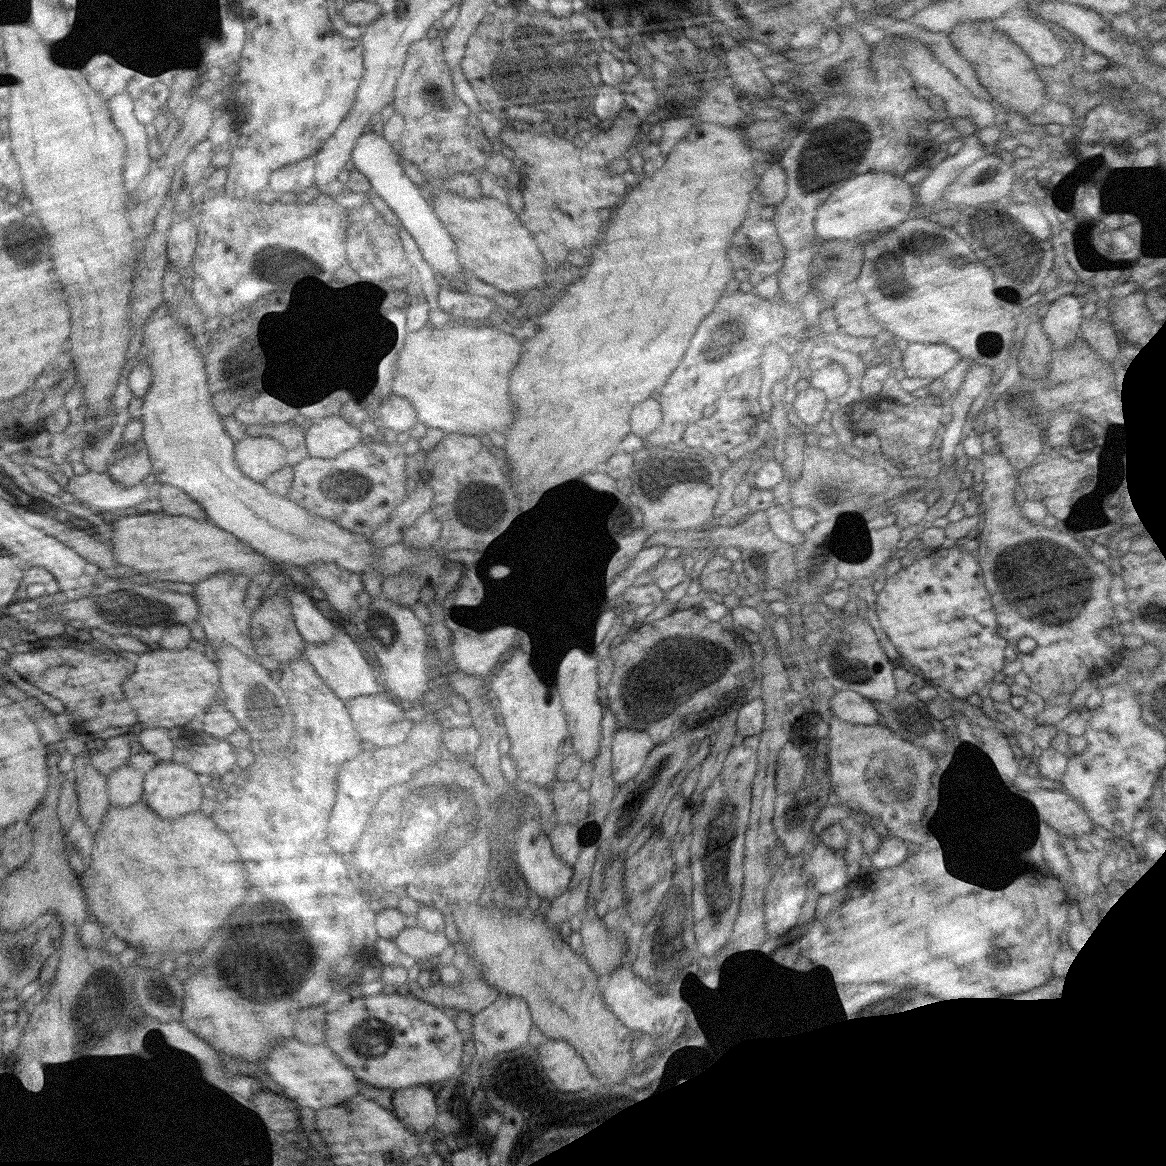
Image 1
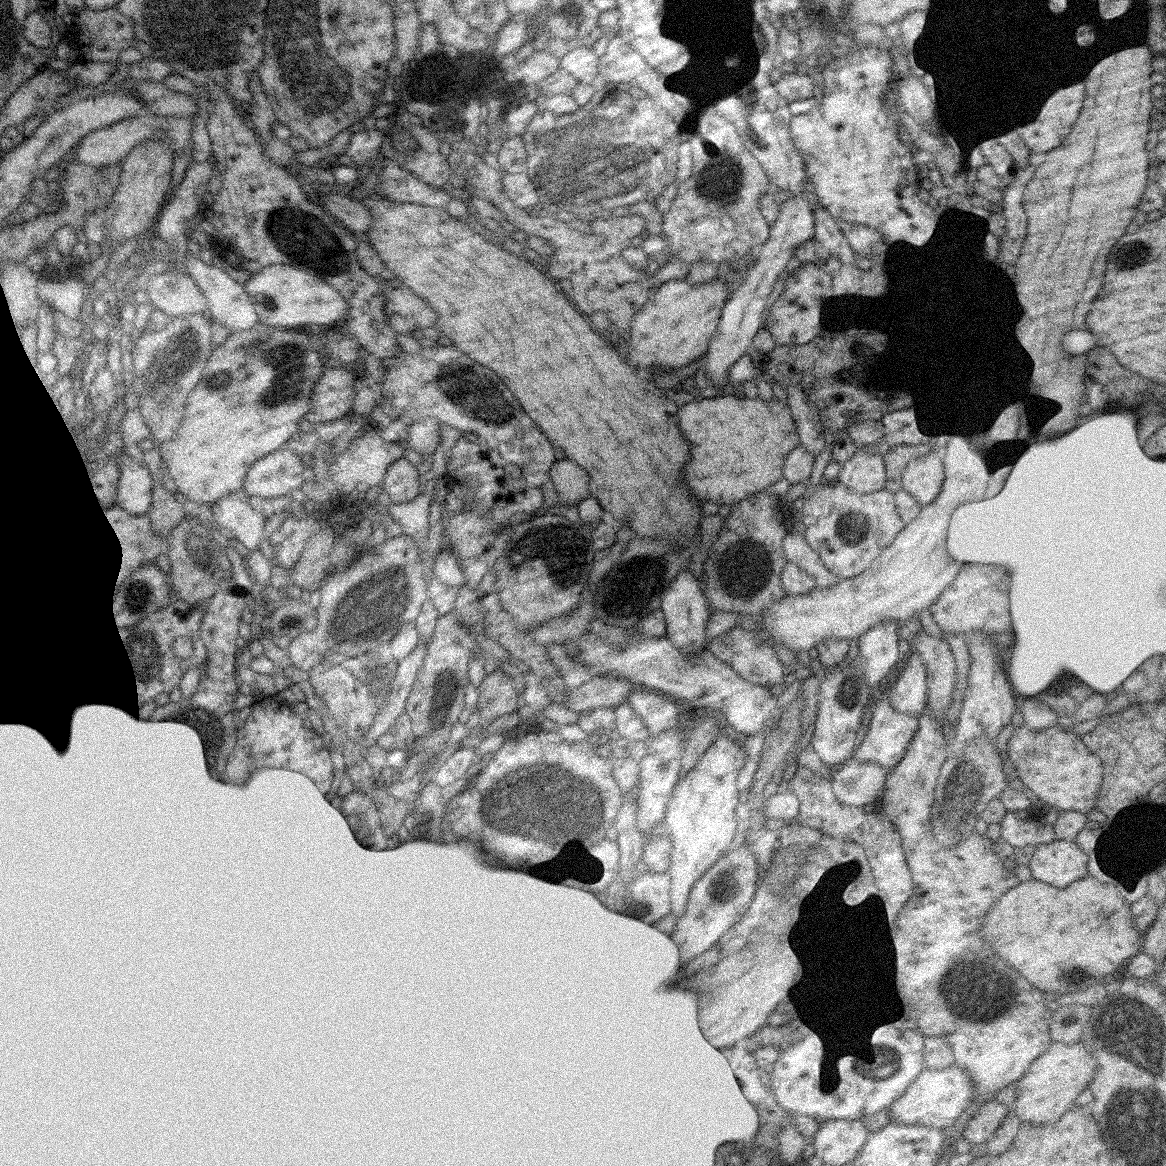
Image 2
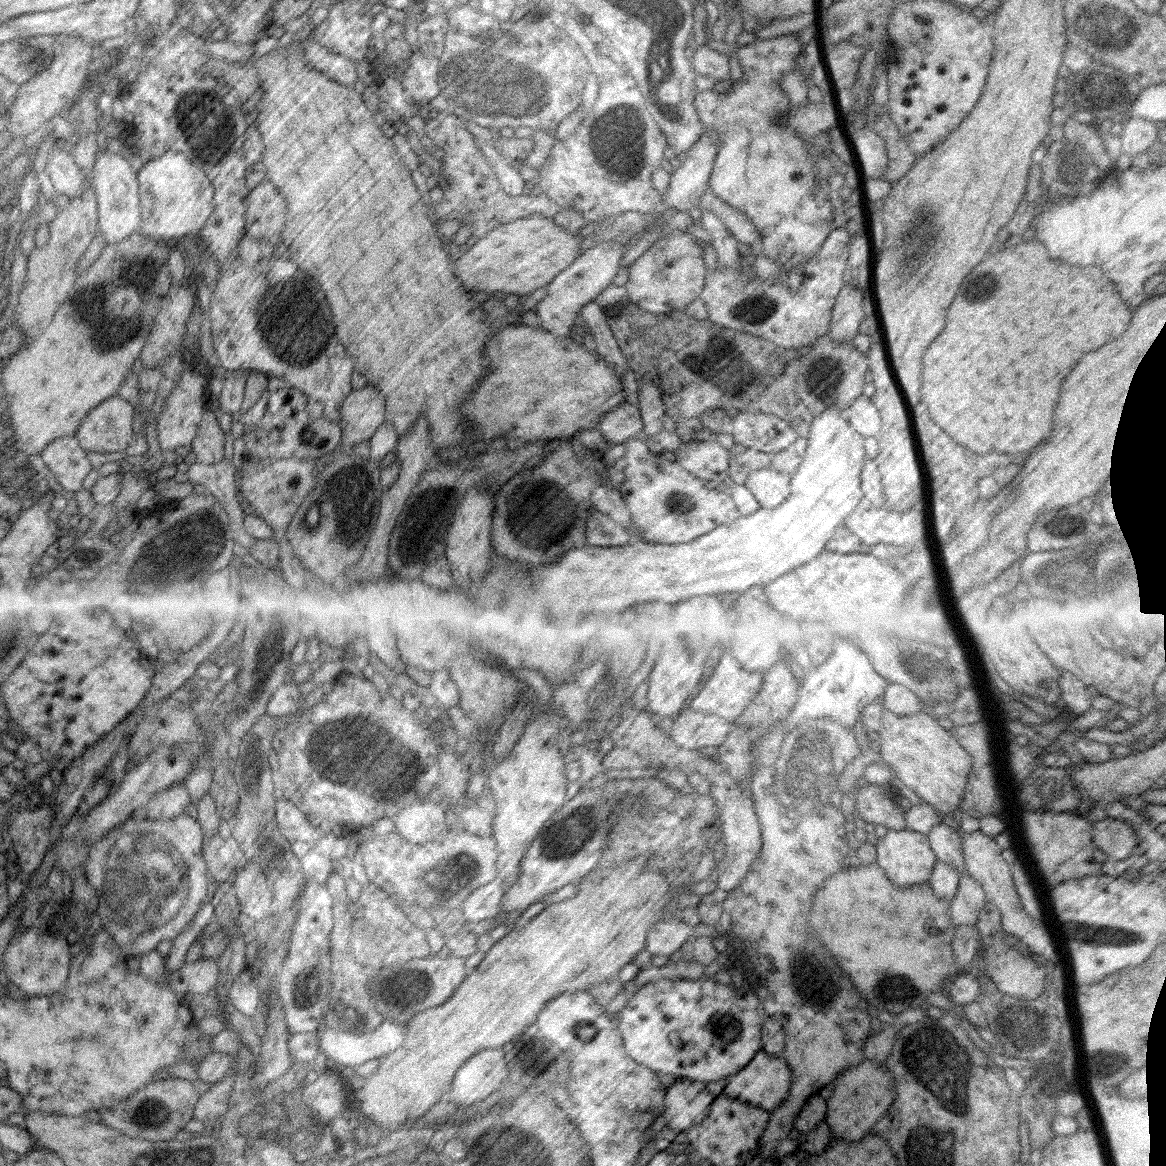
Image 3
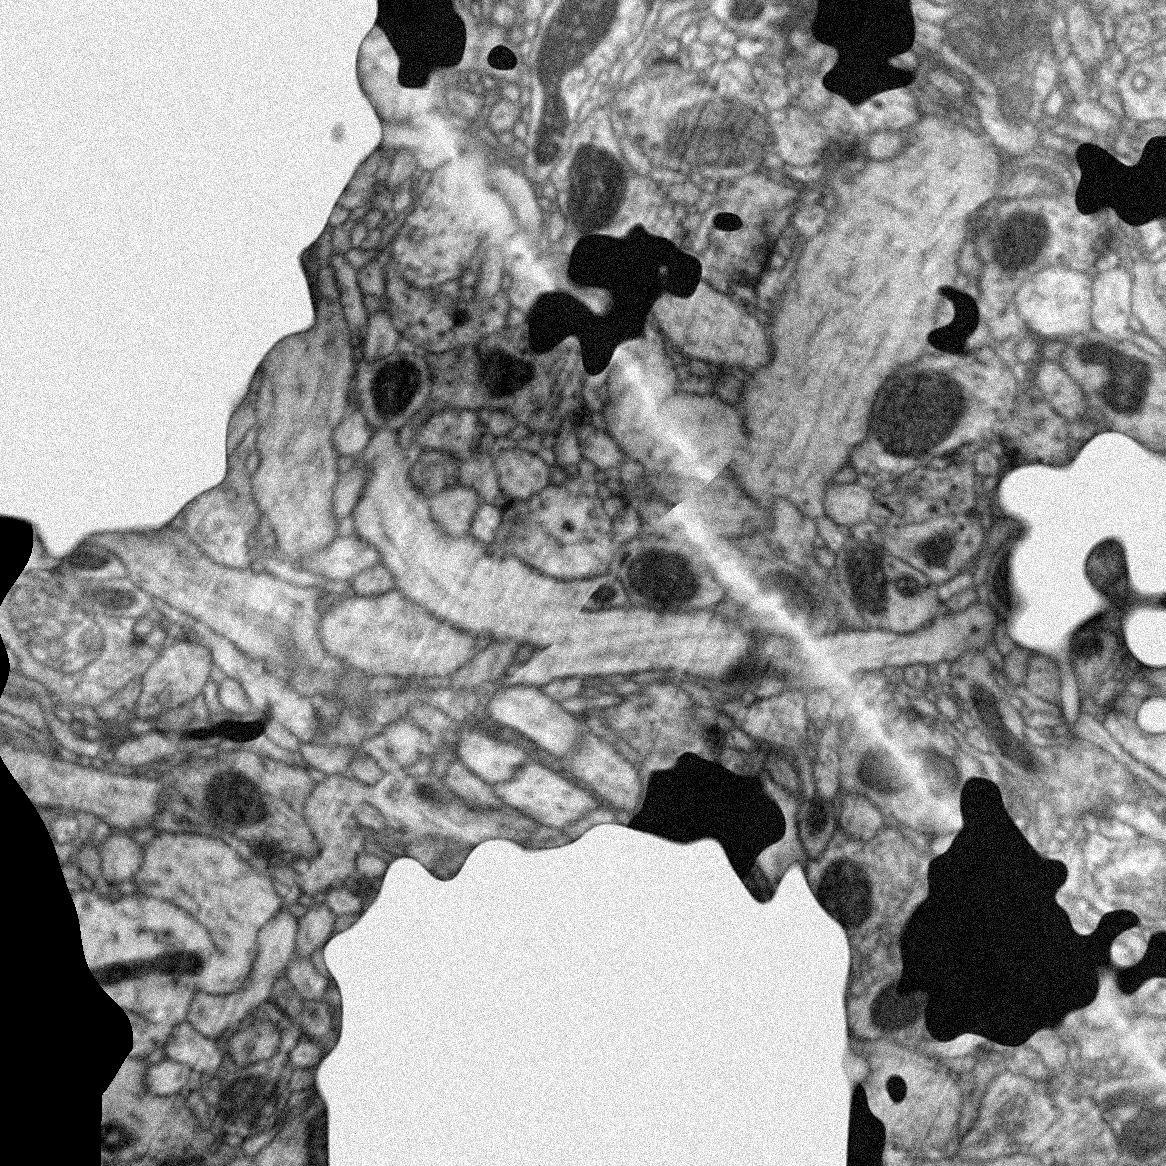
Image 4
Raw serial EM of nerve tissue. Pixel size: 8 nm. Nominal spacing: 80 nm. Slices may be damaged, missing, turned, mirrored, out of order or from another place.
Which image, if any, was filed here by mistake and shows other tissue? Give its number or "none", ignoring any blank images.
none

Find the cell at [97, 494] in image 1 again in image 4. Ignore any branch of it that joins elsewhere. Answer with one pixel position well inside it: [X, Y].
[343, 559]

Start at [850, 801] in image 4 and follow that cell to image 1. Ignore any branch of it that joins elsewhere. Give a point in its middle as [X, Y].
[629, 752]

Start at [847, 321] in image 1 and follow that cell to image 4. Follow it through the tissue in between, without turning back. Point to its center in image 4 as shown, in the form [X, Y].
[1060, 392]

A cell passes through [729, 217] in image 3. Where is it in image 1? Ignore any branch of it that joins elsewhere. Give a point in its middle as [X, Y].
[298, 177]

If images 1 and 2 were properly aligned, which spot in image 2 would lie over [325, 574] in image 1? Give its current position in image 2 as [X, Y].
[891, 623]

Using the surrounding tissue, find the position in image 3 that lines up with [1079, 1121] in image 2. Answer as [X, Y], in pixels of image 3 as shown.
[883, 1139]

